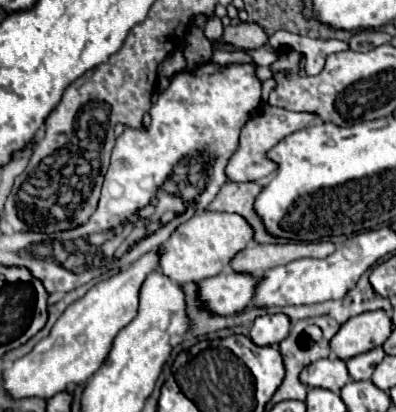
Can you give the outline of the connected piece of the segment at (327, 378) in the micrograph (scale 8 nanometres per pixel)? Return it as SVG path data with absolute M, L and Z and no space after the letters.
M324 358L308 364L300 372L300 382L312 388L326 388L332 392L340 392L344 384L350 382L350 374L346 364L338 358Z

